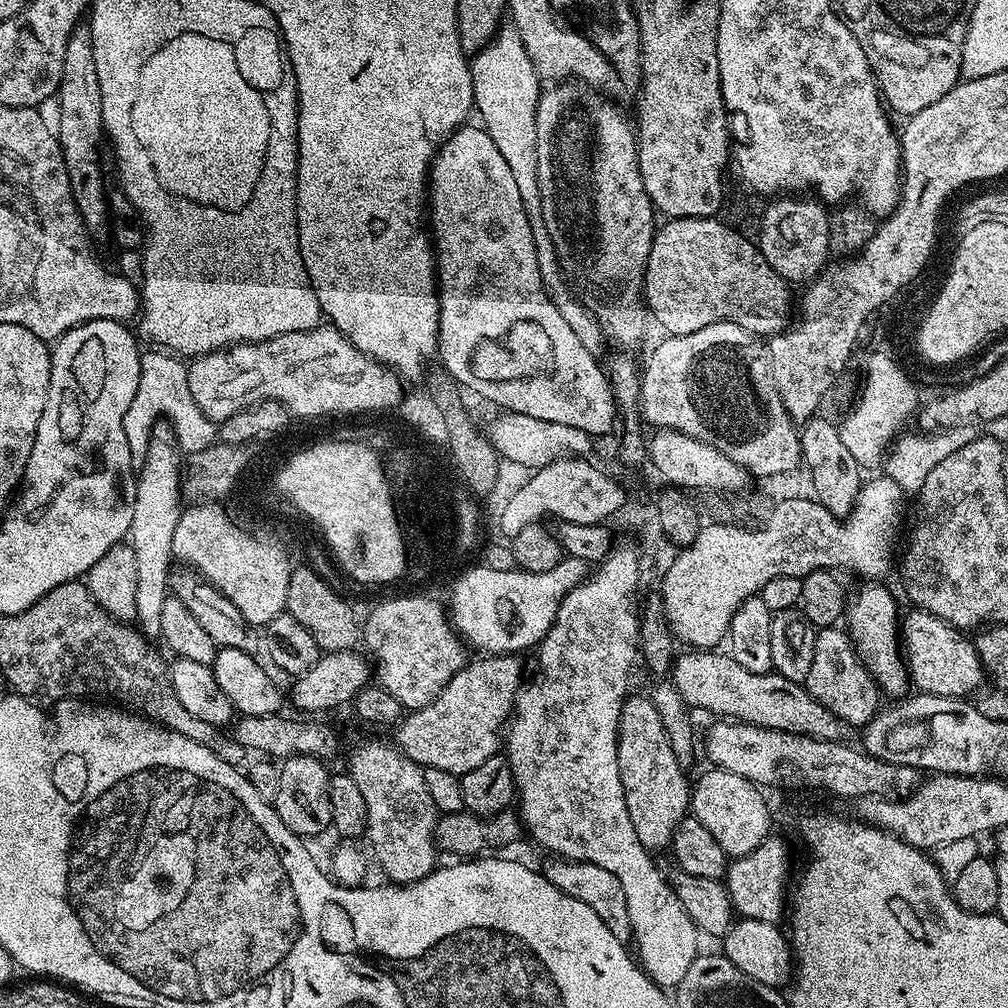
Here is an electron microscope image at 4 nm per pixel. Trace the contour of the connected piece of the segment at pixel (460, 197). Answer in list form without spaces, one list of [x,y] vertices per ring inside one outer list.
[[[461,126],[440,145],[440,149],[436,151],[436,157],[431,162],[428,170],[428,191],[426,193],[426,212],[430,217],[430,228],[434,233],[434,251],[436,253],[436,275],[438,277],[438,291],[440,293],[440,317],[438,318],[438,334],[440,335],[440,346],[438,349],[439,363],[444,365],[445,370],[457,381],[460,387],[469,392],[477,392],[484,400],[489,400],[492,404],[497,404],[500,410],[504,412],[517,412],[518,414],[526,414],[530,418],[542,418],[546,422],[558,422],[562,426],[574,426],[574,430],[582,430],[588,433],[593,438],[599,438],[604,436],[612,428],[612,420],[614,424],[614,417],[617,415],[616,399],[612,393],[612,385],[609,384],[605,369],[602,364],[596,361],[596,356],[590,349],[584,345],[584,340],[579,335],[581,334],[577,329],[570,326],[570,322],[566,322],[566,318],[562,318],[562,314],[558,310],[558,306],[554,306],[554,302],[548,296],[548,291],[544,288],[542,282],[542,274],[540,273],[540,267],[538,266],[538,258],[536,257],[536,251],[534,250],[534,238],[532,237],[532,231],[530,230],[530,222],[528,221],[528,215],[524,209],[524,199],[522,194],[518,190],[518,182],[514,182],[514,174],[510,174],[510,166],[506,166],[506,158],[502,158],[502,154],[498,151],[498,146],[494,146],[494,142],[490,138],[490,134],[485,132],[483,127],[475,126],[476,128],[468,128],[469,126]]]

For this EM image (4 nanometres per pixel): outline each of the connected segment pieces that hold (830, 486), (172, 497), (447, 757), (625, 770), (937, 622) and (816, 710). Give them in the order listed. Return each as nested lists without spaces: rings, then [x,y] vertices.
[[[817,414],[810,420],[803,421],[799,429],[800,434],[800,458],[808,464],[808,476],[812,479],[812,488],[815,499],[820,502],[833,516],[843,518],[848,515],[855,505],[856,496],[862,485],[862,468],[850,456],[850,450],[846,450],[845,443],[839,438],[839,430],[835,423]]]
[[[157,423],[148,440],[148,449],[138,464],[135,477],[136,493],[132,499],[132,517],[127,539],[134,550],[134,562],[138,562],[138,602],[136,619],[139,631],[149,638],[160,636],[162,626],[162,602],[170,595],[168,573],[174,564],[172,539],[174,526],[182,511],[182,453],[176,446],[176,437],[167,423]]]
[[[488,654],[480,659],[484,660],[465,663],[458,674],[446,682],[432,704],[409,711],[395,725],[395,747],[421,769],[446,770],[461,777],[501,751],[502,729],[514,711],[516,689],[522,683],[521,657]]]
[[[629,695],[620,710],[620,724],[616,730],[616,749],[618,750],[618,770],[624,787],[626,810],[630,810],[630,822],[634,822],[634,834],[638,834],[638,842],[649,852],[659,853],[659,848],[667,849],[672,843],[672,835],[690,808],[690,780],[684,777],[685,769],[674,758],[674,750],[666,738],[666,730],[662,726],[662,718],[658,718],[658,710],[654,710],[651,699],[647,695]]]
[[[912,610],[902,620],[902,652],[906,657],[911,683],[921,692],[939,696],[968,698],[985,683],[984,667],[976,653],[976,645],[963,631],[952,627],[929,612]]]
[[[720,650],[684,651],[675,657],[670,679],[689,709],[705,708],[716,718],[779,732],[794,732],[812,736],[815,740],[840,740],[843,737],[845,725],[829,708],[814,699],[804,684],[782,678],[774,670],[766,674],[750,674],[750,670],[734,662],[732,655],[720,653]]]

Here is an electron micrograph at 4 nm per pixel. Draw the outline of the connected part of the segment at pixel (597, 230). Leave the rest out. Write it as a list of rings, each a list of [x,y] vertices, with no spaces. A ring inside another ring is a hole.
[[[556,82],[553,88],[545,87],[540,94],[540,100],[536,104],[536,181],[540,187],[540,220],[546,226],[550,238],[554,242],[556,258],[560,261],[560,267],[565,277],[570,278],[581,293],[588,295],[587,303],[593,304],[590,308],[594,320],[600,323],[600,328],[604,331],[604,336],[612,344],[617,344],[620,348],[632,348],[644,336],[644,316],[646,320],[646,305],[642,299],[644,291],[644,271],[646,262],[650,254],[652,237],[654,235],[654,209],[650,198],[644,189],[642,174],[640,173],[640,163],[638,162],[638,141],[634,131],[634,124],[620,113],[619,103],[613,102],[607,95],[601,94],[595,88],[589,88],[583,82]]]

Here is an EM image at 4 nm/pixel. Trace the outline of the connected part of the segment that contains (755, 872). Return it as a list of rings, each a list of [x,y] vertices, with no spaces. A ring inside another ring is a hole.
[[[770,834],[750,854],[735,857],[728,866],[726,887],[733,909],[743,919],[776,924],[783,912],[785,915],[786,893],[790,888],[787,846],[776,837],[776,834]]]

